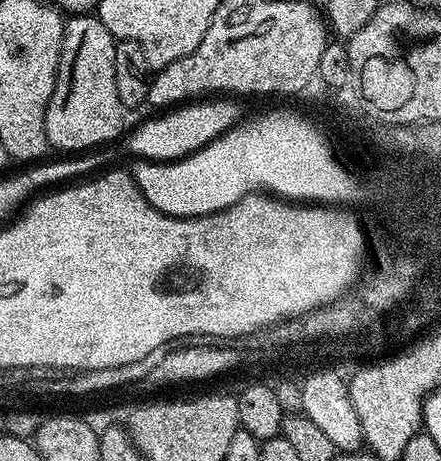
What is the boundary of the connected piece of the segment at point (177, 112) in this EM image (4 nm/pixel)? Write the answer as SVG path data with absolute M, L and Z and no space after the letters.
M213 96L206 99L193 100L164 111L159 118L151 118L126 135L130 152L144 161L178 161L186 158L193 151L207 146L225 131L239 124L244 117L242 108L236 99L229 96Z

